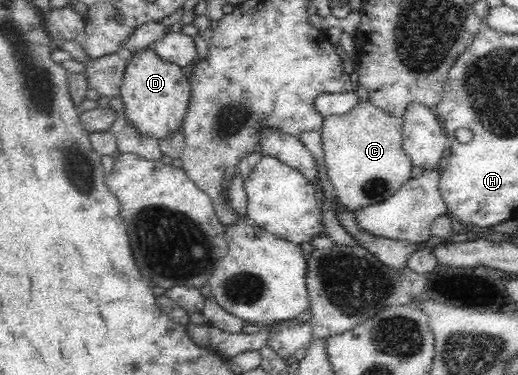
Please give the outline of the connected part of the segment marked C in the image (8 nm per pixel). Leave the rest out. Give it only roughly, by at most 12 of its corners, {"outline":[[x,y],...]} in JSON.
{"outline":[[369,100],[323,119],[324,165],[351,211],[411,178],[403,118]]}

